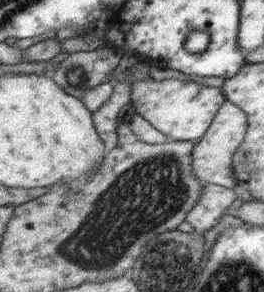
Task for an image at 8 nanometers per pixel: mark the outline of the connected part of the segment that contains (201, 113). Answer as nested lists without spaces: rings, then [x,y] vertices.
[[[171,78],[164,81],[139,81],[134,83],[132,103],[136,111],[156,129],[177,141],[200,140],[214,125],[217,113],[227,103],[228,97],[223,87],[211,87]]]

